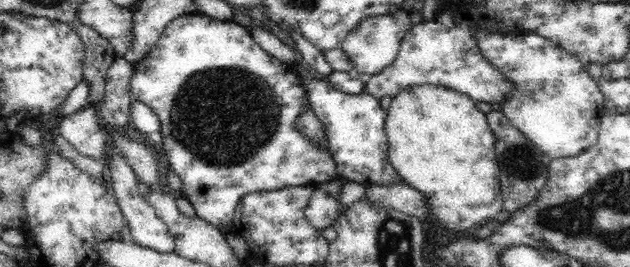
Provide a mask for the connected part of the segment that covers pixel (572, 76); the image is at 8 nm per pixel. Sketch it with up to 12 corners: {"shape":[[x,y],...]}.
{"shape":[[480,31],[500,112],[551,160],[595,146],[603,93],[559,44]]}

